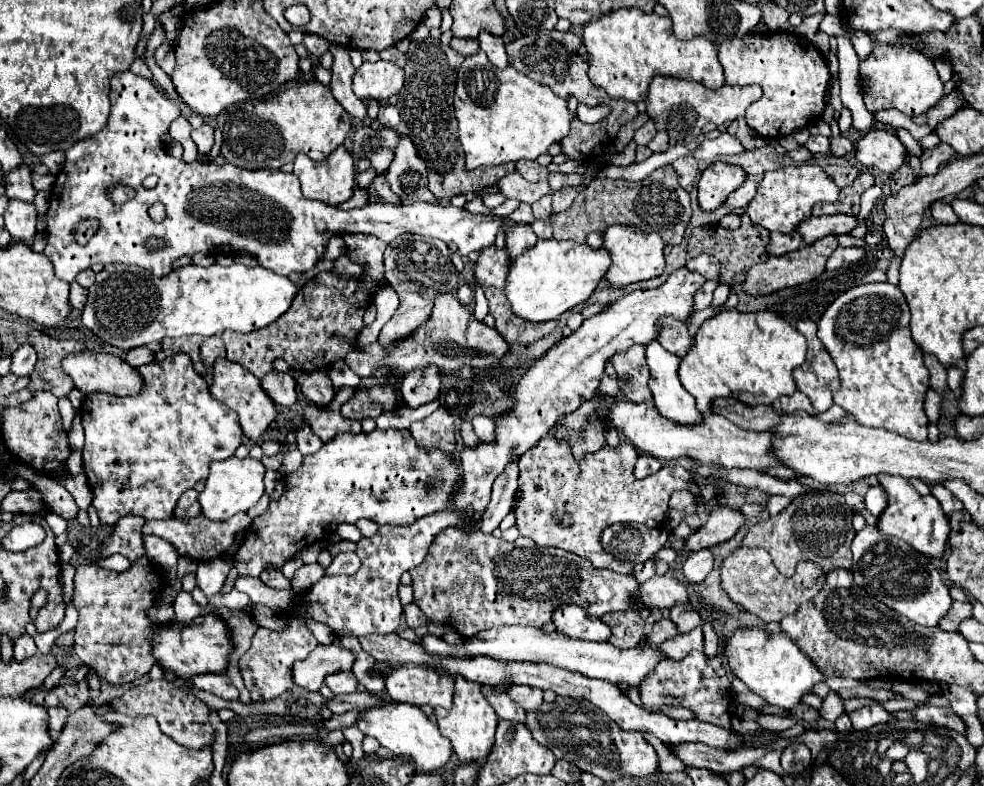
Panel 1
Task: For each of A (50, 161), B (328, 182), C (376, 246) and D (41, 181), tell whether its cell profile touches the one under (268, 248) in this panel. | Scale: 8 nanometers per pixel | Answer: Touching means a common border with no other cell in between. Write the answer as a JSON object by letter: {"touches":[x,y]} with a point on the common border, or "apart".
{"A":{"touches":[63,163]},"B":{"touches":[310,198]},"C":{"touches":[367,234]},"D":{"touches":[53,182]}}

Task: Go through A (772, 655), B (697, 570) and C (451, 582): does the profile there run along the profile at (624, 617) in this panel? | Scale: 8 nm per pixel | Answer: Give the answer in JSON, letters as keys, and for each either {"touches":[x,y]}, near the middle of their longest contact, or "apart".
{"A":"apart","B":"apart","C":{"touches":[618,610]}}

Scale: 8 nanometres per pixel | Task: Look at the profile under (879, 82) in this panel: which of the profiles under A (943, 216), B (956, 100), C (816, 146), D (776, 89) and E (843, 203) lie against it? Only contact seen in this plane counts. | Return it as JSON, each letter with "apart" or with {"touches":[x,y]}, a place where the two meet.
{"A":"apart","B":{"touches":[934,105]},"C":"apart","D":"apart","E":"apart"}

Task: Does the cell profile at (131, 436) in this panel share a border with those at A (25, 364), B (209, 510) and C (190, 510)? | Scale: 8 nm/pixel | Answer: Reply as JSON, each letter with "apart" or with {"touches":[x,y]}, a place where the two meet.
{"A":"apart","B":{"touches":[217,460]},"C":{"touches":[179,498]}}

